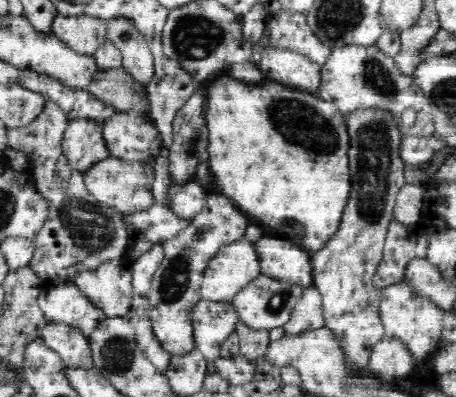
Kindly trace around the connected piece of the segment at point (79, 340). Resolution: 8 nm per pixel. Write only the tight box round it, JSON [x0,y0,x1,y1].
[40,322,93,368]

